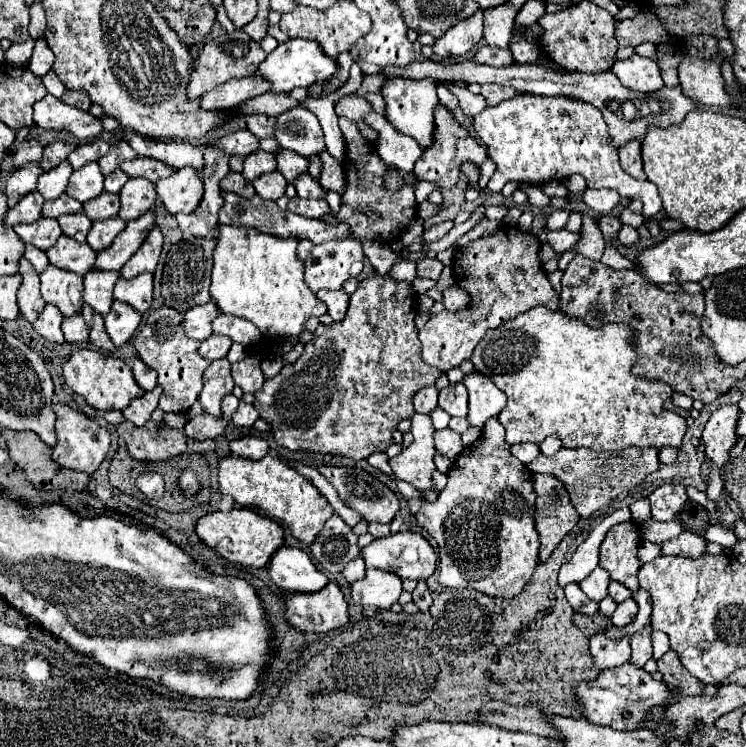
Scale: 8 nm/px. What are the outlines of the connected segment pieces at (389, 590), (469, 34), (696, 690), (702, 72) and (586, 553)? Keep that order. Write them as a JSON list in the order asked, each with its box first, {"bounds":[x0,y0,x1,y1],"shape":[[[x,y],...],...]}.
[{"bounds":[352,570,402,610],"shape":[[[366,570],[366,576],[352,584],[352,600],[360,606],[388,610],[398,602],[402,580],[386,570]]]},{"bounds":[432,10,482,56],"shape":[[[482,10],[454,24],[442,38],[436,38],[432,50],[442,56],[466,56],[482,40]]]},{"bounds":[658,650,718,700],"shape":[[[668,650],[660,660],[658,660],[658,670],[664,674],[664,684],[676,688],[678,700],[684,696],[714,696],[718,692],[716,686],[712,684],[702,684],[698,678],[694,678],[684,664],[680,662],[678,654],[674,650]]]},{"bounds":[678,56,730,112],"shape":[[[684,56],[678,66],[678,78],[682,94],[704,106],[718,106],[730,112],[730,98],[724,92],[724,78],[720,74],[718,60],[698,60],[694,56]]]},{"bounds":[558,508,630,586],"shape":[[[620,508],[616,512],[612,512],[610,516],[606,516],[592,532],[590,536],[576,548],[576,552],[572,554],[570,562],[566,562],[558,574],[558,582],[562,586],[566,586],[568,582],[582,582],[596,566],[598,566],[598,550],[600,544],[606,536],[606,530],[612,528],[618,522],[628,522],[630,520],[630,510],[628,508]]]}]

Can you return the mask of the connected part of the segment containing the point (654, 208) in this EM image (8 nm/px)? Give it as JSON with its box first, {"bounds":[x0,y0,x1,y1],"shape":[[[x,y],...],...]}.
{"bounds":[474,94,662,218],"shape":[[[518,94],[512,100],[504,100],[498,106],[482,110],[474,116],[474,128],[482,144],[488,148],[488,158],[496,164],[496,172],[492,174],[488,188],[496,194],[502,192],[506,182],[532,184],[542,186],[552,180],[562,180],[570,174],[582,174],[586,178],[588,188],[610,188],[616,190],[620,197],[637,198],[644,204],[644,218],[654,218],[662,210],[662,200],[658,196],[658,188],[652,182],[638,182],[629,174],[624,174],[618,162],[618,150],[608,144],[608,126],[598,108],[586,102],[572,102],[562,96],[536,96],[536,94]]]}

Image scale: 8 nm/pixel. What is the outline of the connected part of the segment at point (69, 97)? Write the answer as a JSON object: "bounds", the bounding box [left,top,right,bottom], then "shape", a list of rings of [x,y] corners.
{"bounds":[62,90,90,112],"shape":[[[66,90],[66,94],[62,96],[62,102],[68,102],[68,104],[72,104],[72,106],[78,106],[78,108],[84,110],[84,112],[88,112],[88,108],[90,108],[90,98],[88,98],[88,94],[84,94],[82,90],[80,90],[80,92],[70,92],[70,90]]]}

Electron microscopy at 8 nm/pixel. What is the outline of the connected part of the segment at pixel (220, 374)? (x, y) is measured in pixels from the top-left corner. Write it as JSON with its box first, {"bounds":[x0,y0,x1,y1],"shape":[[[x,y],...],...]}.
{"bounds":[200,358,234,418],"shape":[[[224,358],[224,360],[216,360],[208,366],[208,370],[204,372],[204,388],[200,392],[200,404],[202,410],[220,418],[220,400],[232,392],[234,388],[234,380],[230,374],[232,364]]]}

